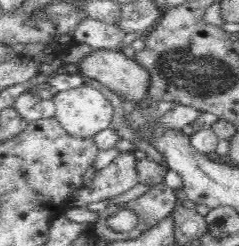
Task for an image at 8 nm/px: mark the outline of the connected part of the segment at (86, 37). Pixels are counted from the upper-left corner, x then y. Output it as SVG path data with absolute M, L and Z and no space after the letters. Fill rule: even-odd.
M88 16L73 31L75 43L87 44L94 51L120 48L124 36L126 33L116 24Z

